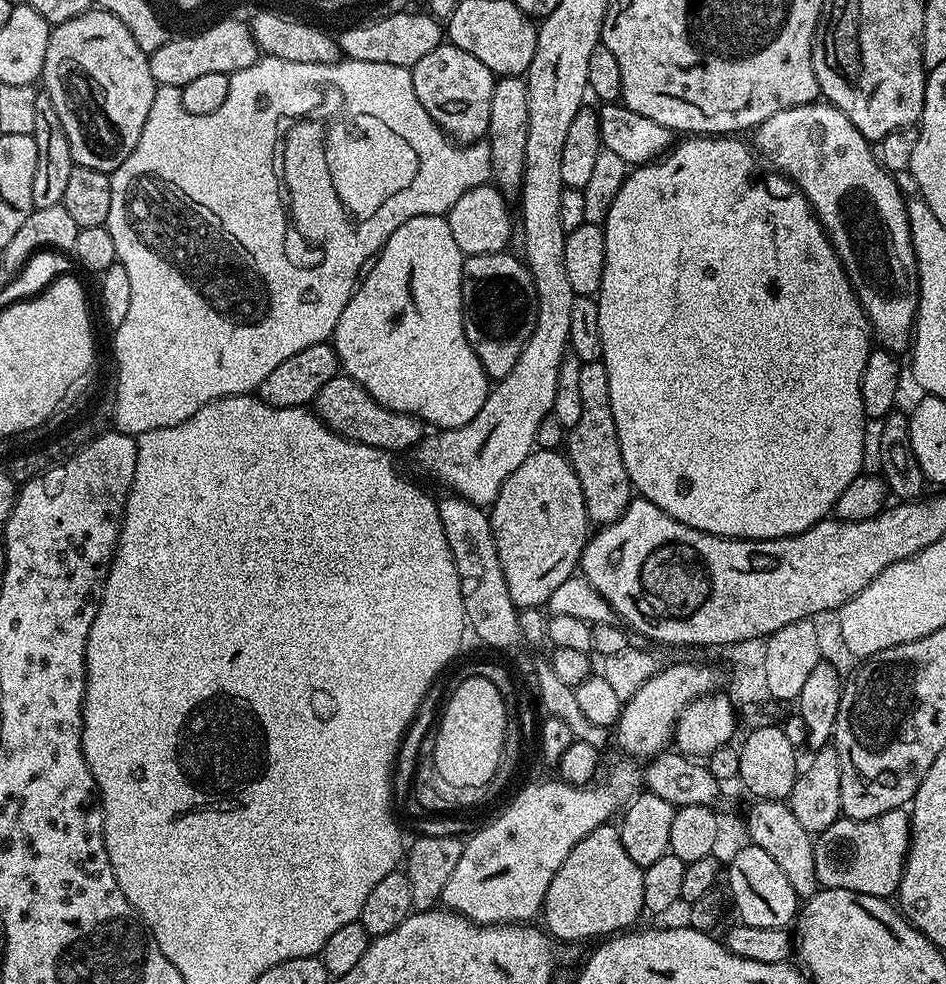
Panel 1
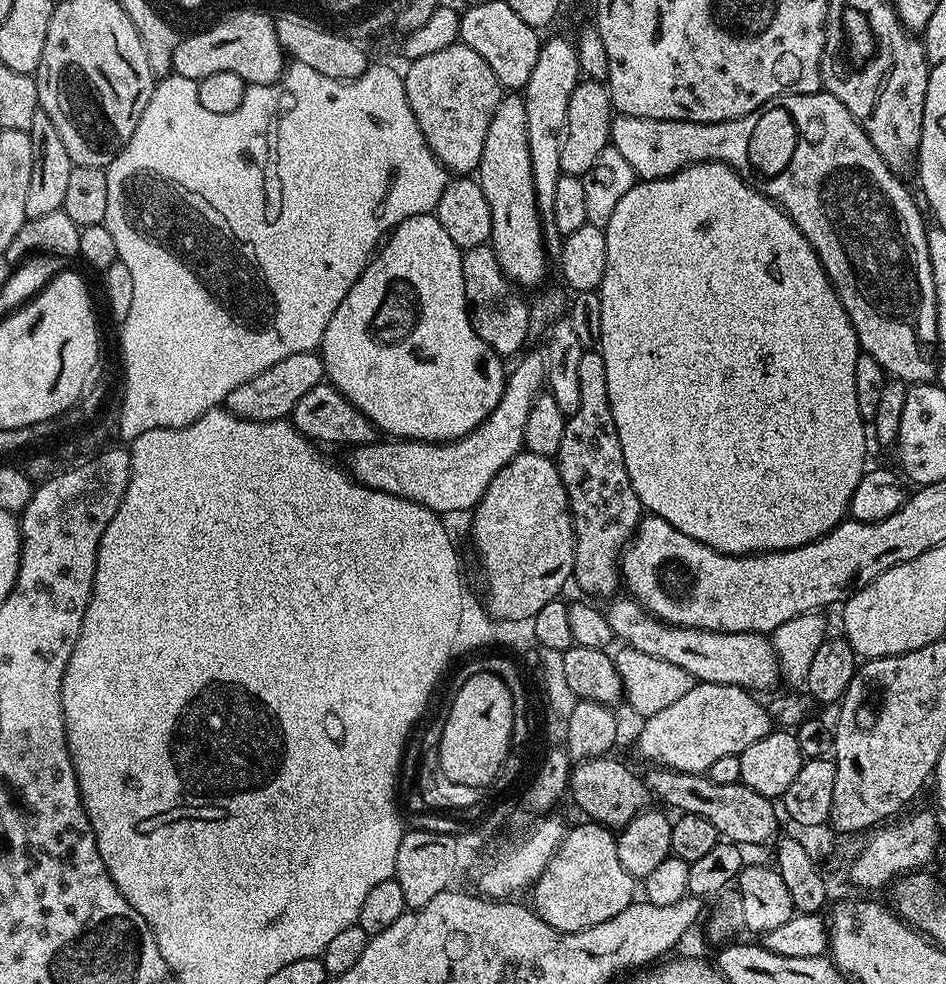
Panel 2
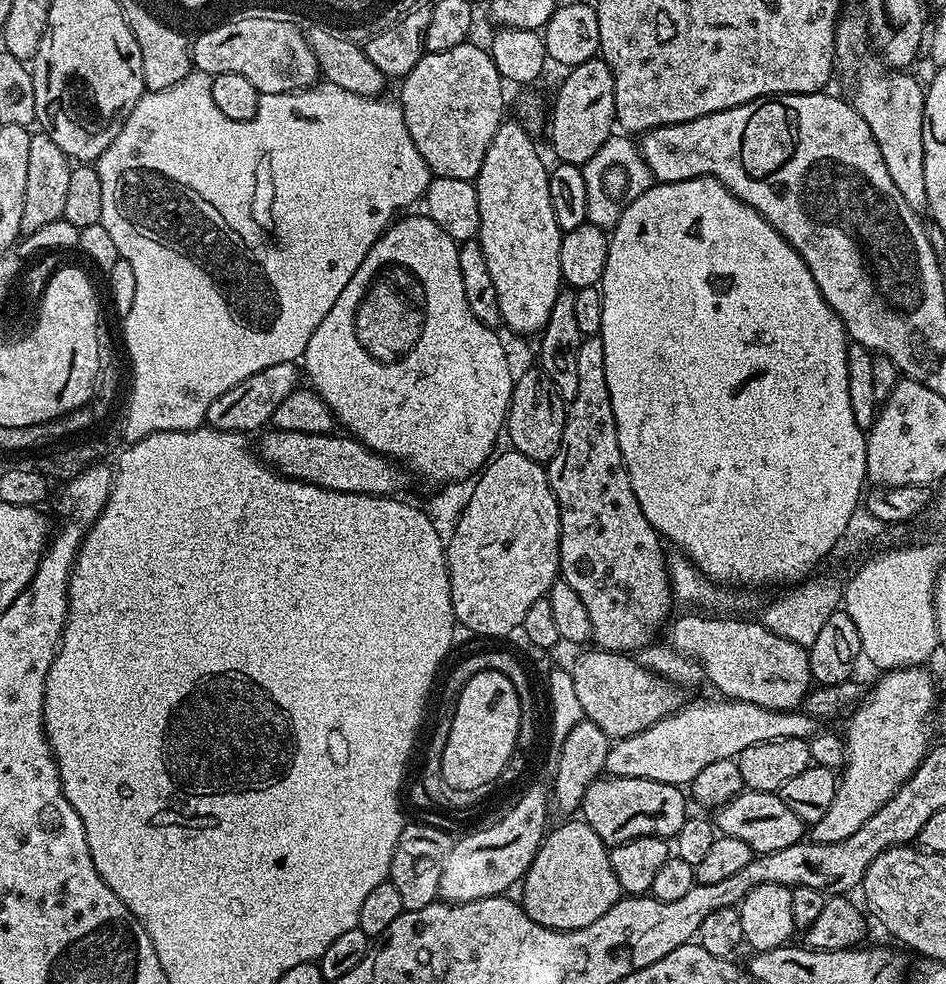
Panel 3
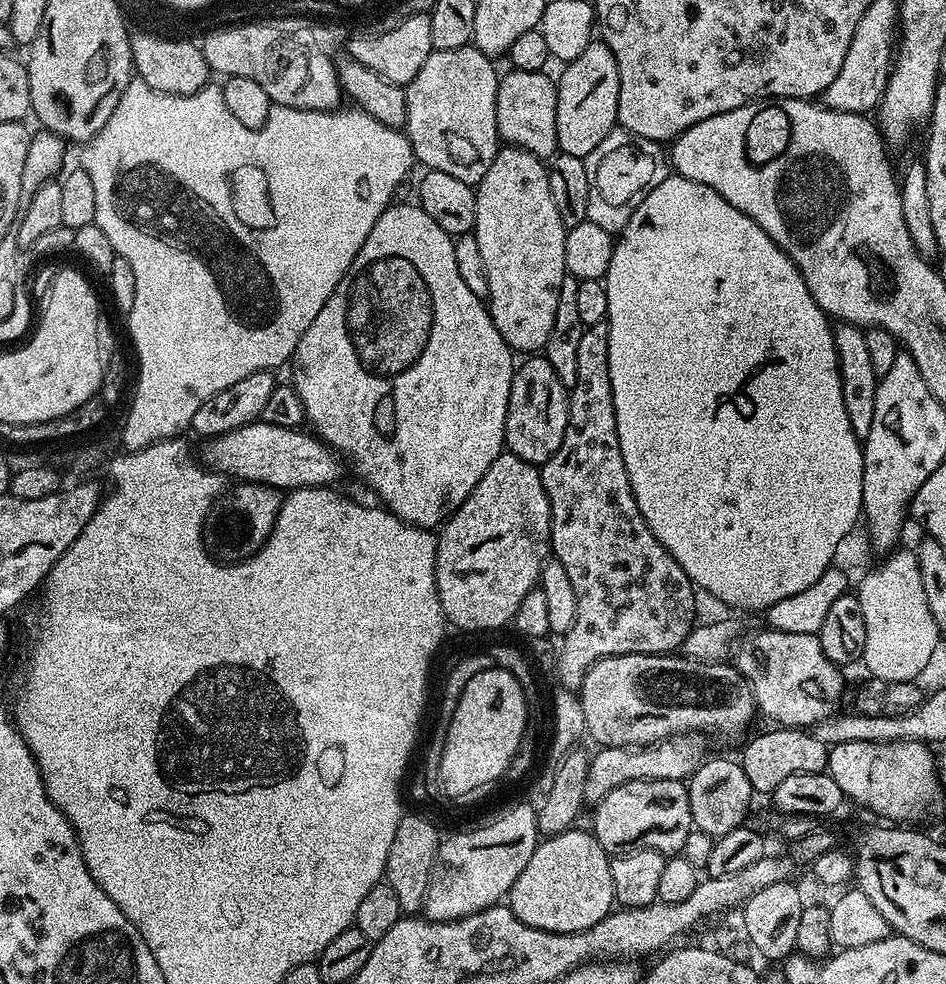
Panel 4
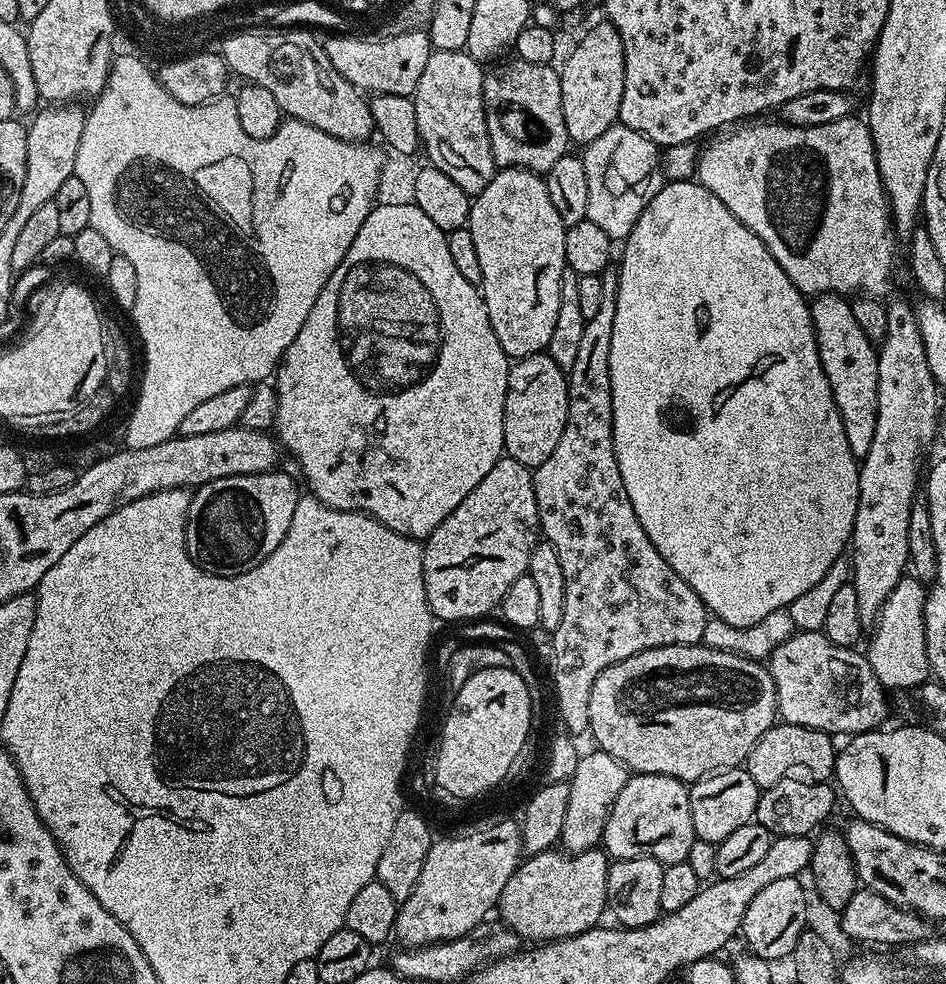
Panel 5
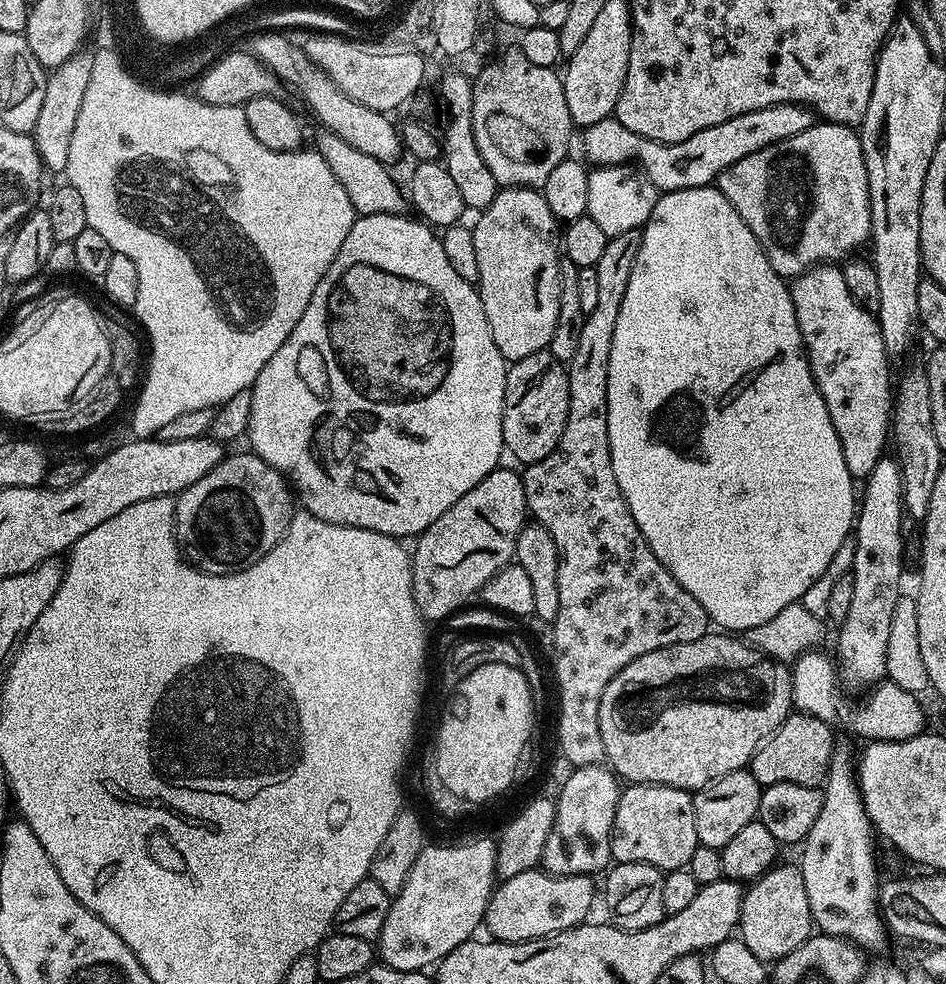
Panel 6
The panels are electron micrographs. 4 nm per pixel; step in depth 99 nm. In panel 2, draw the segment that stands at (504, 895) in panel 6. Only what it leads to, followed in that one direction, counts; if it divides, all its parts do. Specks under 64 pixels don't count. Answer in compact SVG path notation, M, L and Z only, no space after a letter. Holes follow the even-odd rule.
M595 822L583 823L565 831L563 842L530 892L536 915L542 918L542 922L554 926L554 930L577 932L598 926L598 922L622 914L626 906L634 903L635 896L632 895L638 892L637 881L626 874L622 862L618 862L613 829Z

